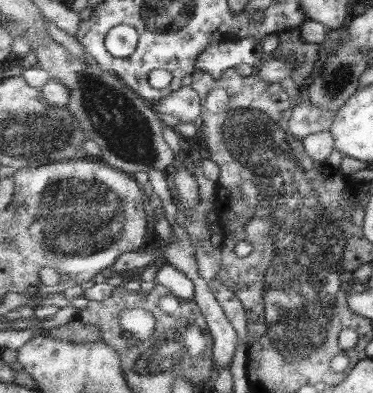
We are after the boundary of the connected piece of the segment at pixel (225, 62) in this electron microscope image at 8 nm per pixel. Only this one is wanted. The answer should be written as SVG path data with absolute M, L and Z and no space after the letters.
M253 36L213 42L197 56L195 70L206 71L218 77L226 68L233 68L236 63L253 66L260 61L261 54L259 40Z

